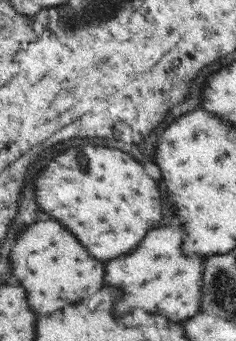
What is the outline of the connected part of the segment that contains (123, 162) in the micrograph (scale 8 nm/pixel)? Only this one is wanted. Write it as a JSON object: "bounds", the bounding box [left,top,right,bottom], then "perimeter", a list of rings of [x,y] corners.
{"bounds":[36,147,164,261],"perimeter":[[[78,147],[54,157],[36,177],[38,205],[82,241],[96,259],[108,261],[134,251],[144,235],[162,221],[164,193],[144,167],[120,149]]]}

